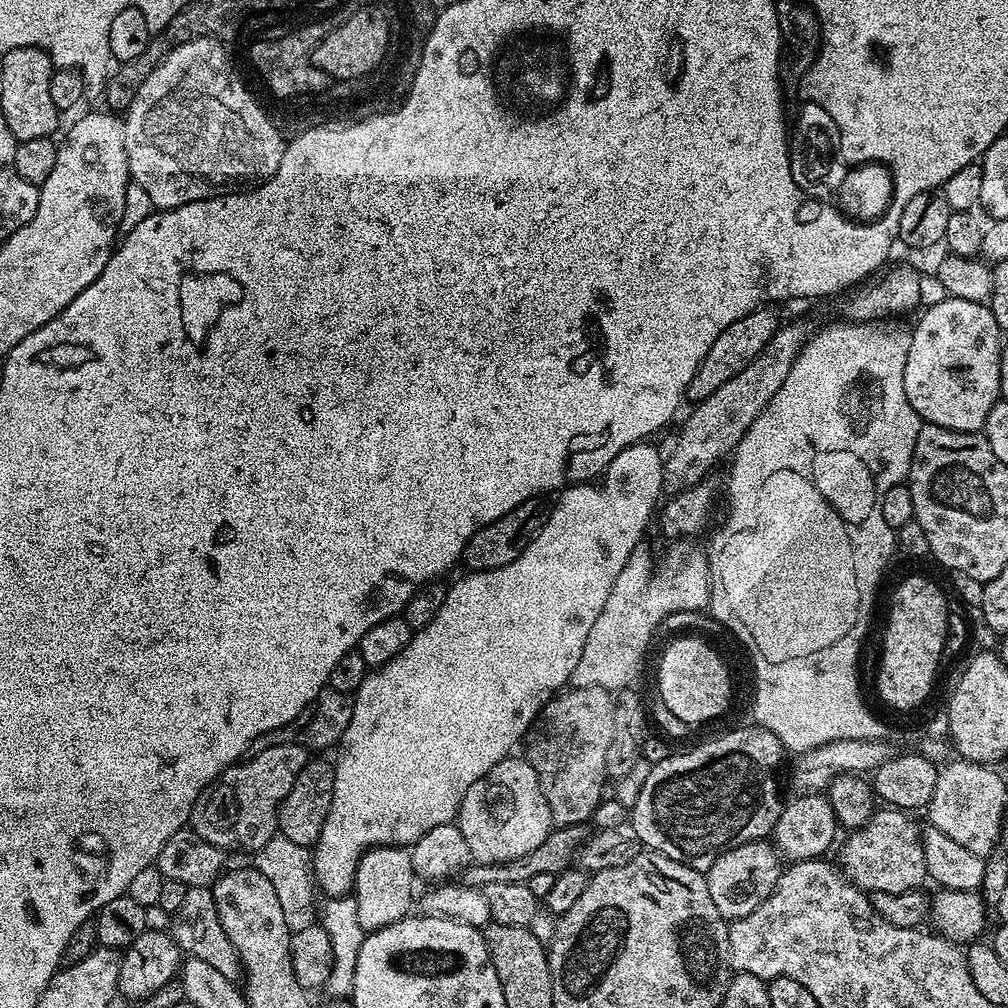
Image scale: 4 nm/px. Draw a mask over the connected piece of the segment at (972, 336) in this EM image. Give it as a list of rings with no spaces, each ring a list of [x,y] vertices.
[[[948,296],[944,312],[932,312],[928,316],[928,332],[912,332],[906,354],[906,398],[919,414],[924,424],[942,426],[955,432],[979,433],[986,422],[986,414],[1001,399],[1000,392],[1000,339],[1002,333],[996,324],[991,307],[987,303],[963,301]]]

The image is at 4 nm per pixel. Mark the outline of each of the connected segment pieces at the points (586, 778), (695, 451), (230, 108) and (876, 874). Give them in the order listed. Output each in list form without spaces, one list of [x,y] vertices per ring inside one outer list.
[[[590,686],[561,691],[549,700],[527,737],[526,758],[540,775],[540,785],[550,806],[553,825],[583,825],[605,799],[604,780],[609,779],[606,758],[614,734],[614,696],[607,688]]]
[[[802,321],[785,323],[772,337],[772,341],[760,351],[760,357],[750,362],[750,366],[746,366],[742,374],[734,374],[730,382],[718,386],[714,394],[710,394],[693,407],[696,409],[685,418],[684,425],[676,436],[676,445],[673,446],[672,453],[667,453],[664,462],[665,493],[686,491],[690,486],[705,479],[711,473],[708,471],[724,455],[727,457],[736,449],[738,442],[742,442],[746,430],[750,430],[754,418],[762,414],[770,398],[774,398],[774,394],[778,394],[778,390],[782,388],[782,382],[786,382],[786,374],[790,374],[790,366],[794,366],[809,335],[810,328],[807,328]]]
[[[214,36],[194,38],[188,44],[179,45],[175,49],[174,56],[175,59],[180,59],[180,72],[176,72],[171,59],[163,60],[154,70],[154,74],[150,74],[150,78],[146,78],[146,82],[142,82],[142,86],[138,86],[138,94],[134,94],[134,98],[128,103],[128,107],[123,113],[126,162],[128,163],[131,183],[142,186],[142,189],[150,194],[150,202],[153,203],[156,210],[177,208],[190,202],[209,200],[211,196],[227,196],[239,193],[247,188],[249,180],[266,176],[272,172],[272,169],[276,168],[277,160],[280,160],[280,140],[277,139],[276,132],[273,132],[272,128],[269,127],[268,120],[265,120],[264,116],[260,115],[260,111],[257,111],[256,104],[252,103],[252,99],[245,96],[244,91],[239,90],[236,81],[237,69],[228,61],[228,52],[224,48],[227,47]]]
[[[887,806],[877,807],[871,818],[861,828],[849,831],[840,848],[840,860],[838,867],[854,886],[858,886],[869,894],[873,892],[885,892],[886,894],[902,894],[914,892],[921,887],[920,883],[929,879],[926,868],[926,854],[923,853],[923,838],[921,825],[916,825],[911,820],[907,811]]]

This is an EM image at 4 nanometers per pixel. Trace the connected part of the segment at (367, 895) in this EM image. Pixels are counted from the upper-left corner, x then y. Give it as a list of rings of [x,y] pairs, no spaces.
[[[380,845],[364,852],[356,867],[353,900],[357,907],[358,924],[364,932],[376,932],[393,925],[411,913],[414,904],[416,875],[411,853],[399,845]]]

